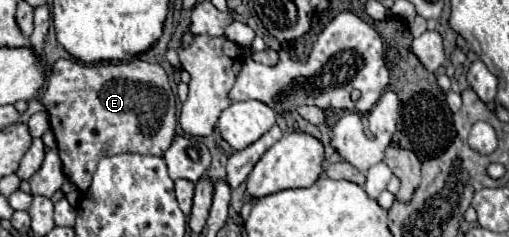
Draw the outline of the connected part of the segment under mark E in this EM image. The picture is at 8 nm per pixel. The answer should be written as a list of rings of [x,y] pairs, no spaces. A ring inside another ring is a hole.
[[[58,59],[50,69],[48,87],[42,101],[50,115],[50,127],[56,135],[64,173],[74,185],[78,185],[80,191],[86,191],[86,187],[90,187],[92,173],[96,171],[96,165],[102,157],[118,153],[142,153],[162,157],[174,139],[176,97],[172,93],[166,71],[158,63],[132,59],[124,63],[82,65],[80,61]]]

